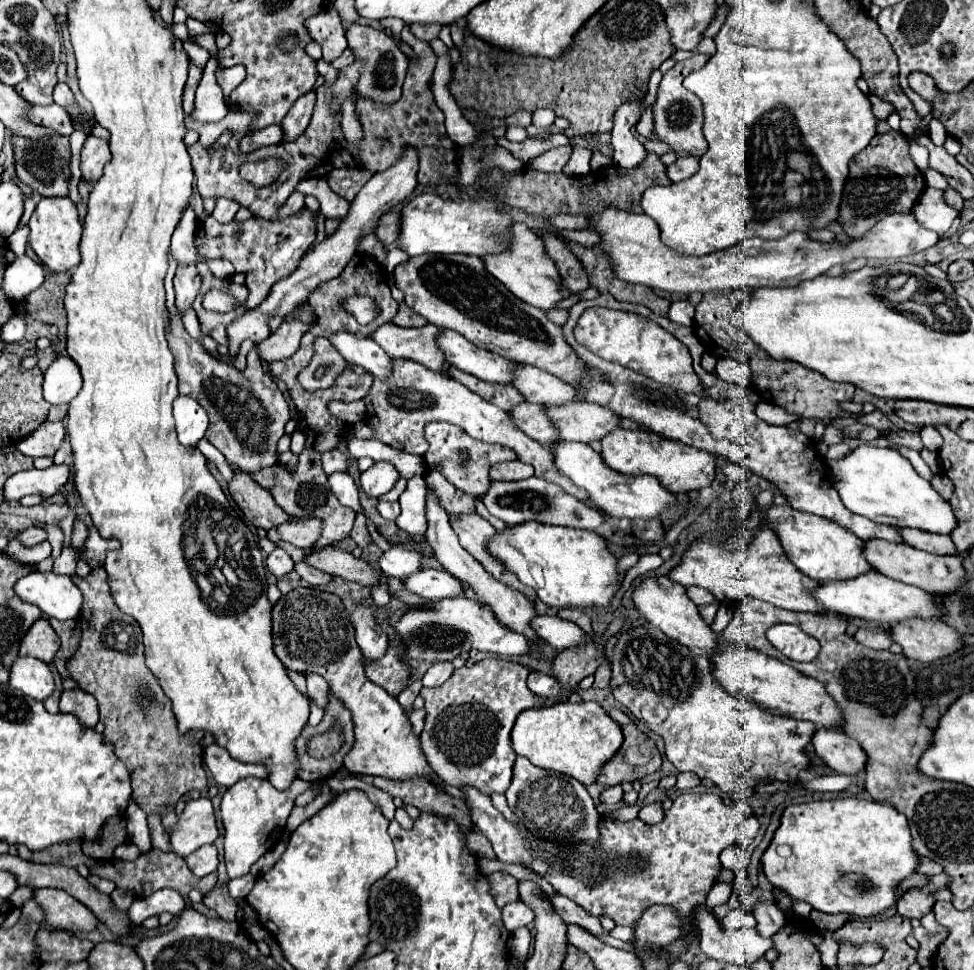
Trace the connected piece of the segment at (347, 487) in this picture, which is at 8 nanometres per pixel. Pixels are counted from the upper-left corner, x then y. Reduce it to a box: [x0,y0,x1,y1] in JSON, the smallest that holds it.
[328,474,362,514]

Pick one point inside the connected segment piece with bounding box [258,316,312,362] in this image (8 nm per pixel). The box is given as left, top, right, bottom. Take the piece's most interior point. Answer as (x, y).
(284, 342)

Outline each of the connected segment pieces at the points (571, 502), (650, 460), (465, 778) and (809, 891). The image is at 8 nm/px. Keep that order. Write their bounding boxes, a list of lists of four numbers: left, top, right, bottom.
[[484,476,604,530],[602,430,716,492],[420,658,546,796],[762,796,920,918]]

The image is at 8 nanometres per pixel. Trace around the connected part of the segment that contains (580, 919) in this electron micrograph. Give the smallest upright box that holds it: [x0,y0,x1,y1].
[548,894,608,936]

